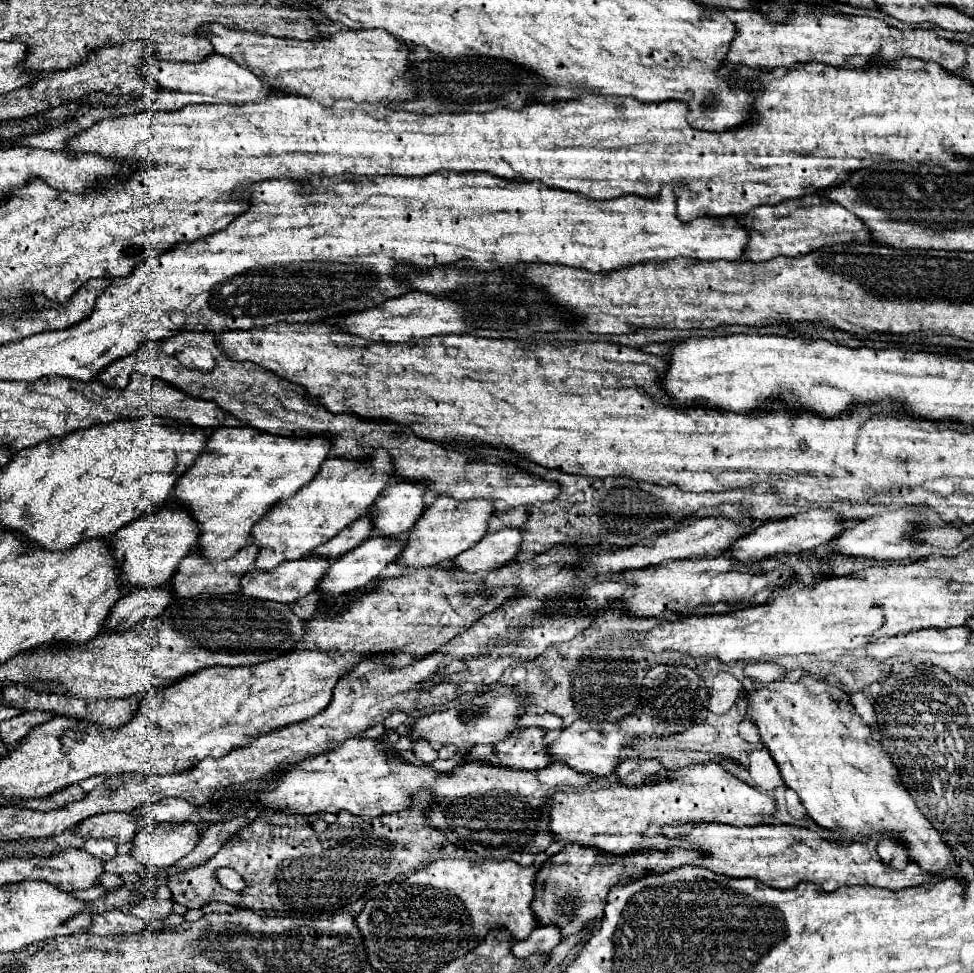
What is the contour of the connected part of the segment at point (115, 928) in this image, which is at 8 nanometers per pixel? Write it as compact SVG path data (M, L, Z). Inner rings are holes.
M115 909L115 911L109 911L109 913L93 915L87 931L91 935L121 935L121 933L137 933L137 931L147 929L147 927L149 927L147 921L125 915L123 911Z

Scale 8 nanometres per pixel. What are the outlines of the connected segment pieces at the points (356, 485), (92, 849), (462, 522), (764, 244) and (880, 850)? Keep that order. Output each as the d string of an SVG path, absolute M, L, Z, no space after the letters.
M375 449L367 461L327 459L319 473L289 499L275 503L263 519L253 525L253 545L259 547L257 571L273 571L283 561L295 561L309 555L315 547L327 543L337 531L359 517L365 517L391 477L393 463L385 449Z
M89 839L89 841L85 843L85 851L91 853L93 857L101 859L101 861L113 859L113 857L117 855L115 849L117 849L117 845L115 845L113 841L109 841L109 839Z
M437 497L433 505L425 509L415 527L405 535L407 545L397 555L397 563L403 567L431 567L443 561L455 559L459 553L471 549L481 537L485 537L487 521L493 515L493 505L489 501L457 501L451 497Z
M819 193L781 201L777 205L761 205L755 207L753 211L737 215L735 219L749 233L749 243L745 247L743 261L753 261L753 263L761 263L779 255L799 257L837 243L855 243L855 241L863 245L871 243L871 233L857 215L853 215L839 203L821 197Z
M881 835L877 839L877 855L879 859L885 863L885 865L893 865L895 871L901 871L905 869L907 865L907 851L905 851L905 845L895 841L893 837L889 835Z

